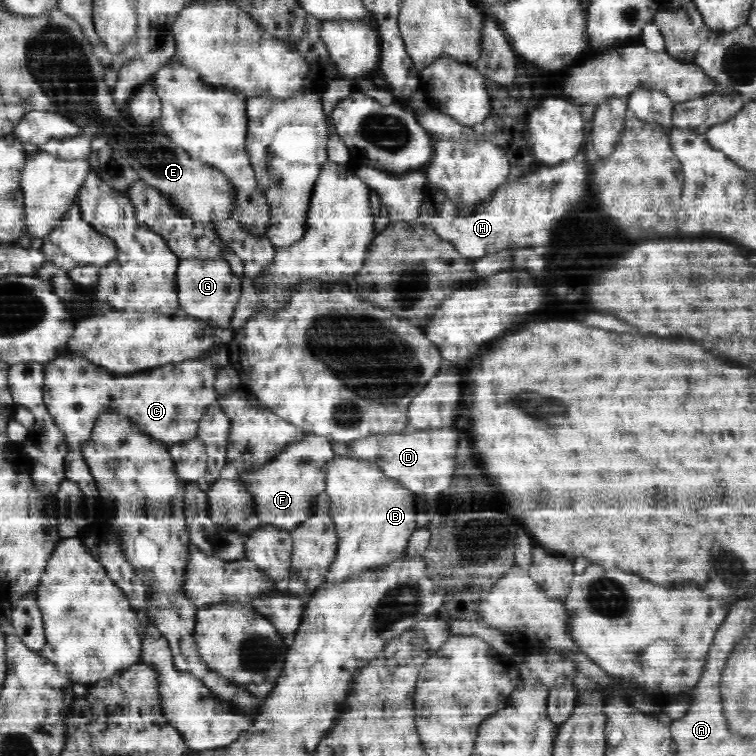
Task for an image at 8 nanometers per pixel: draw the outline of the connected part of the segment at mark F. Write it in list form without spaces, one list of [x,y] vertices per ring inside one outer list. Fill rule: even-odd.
[[[310,432],[300,436],[300,440],[288,442],[274,458],[268,458],[262,466],[244,464],[237,472],[236,480],[252,496],[255,516],[263,524],[274,524],[278,528],[292,530],[294,524],[300,524],[310,517],[315,508],[315,497],[325,492],[327,464],[334,458],[332,441],[322,434]]]

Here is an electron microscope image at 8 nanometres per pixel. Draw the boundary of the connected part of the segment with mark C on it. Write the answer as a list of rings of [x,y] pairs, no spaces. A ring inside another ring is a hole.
[[[67,353],[51,361],[45,373],[43,397],[47,411],[54,425],[62,430],[68,450],[78,452],[82,452],[90,442],[98,418],[106,412],[128,418],[134,430],[170,446],[196,438],[198,420],[202,418],[206,406],[216,404],[216,368],[202,360],[182,360],[178,364],[154,366],[146,372],[118,376],[91,366],[78,355]]]

